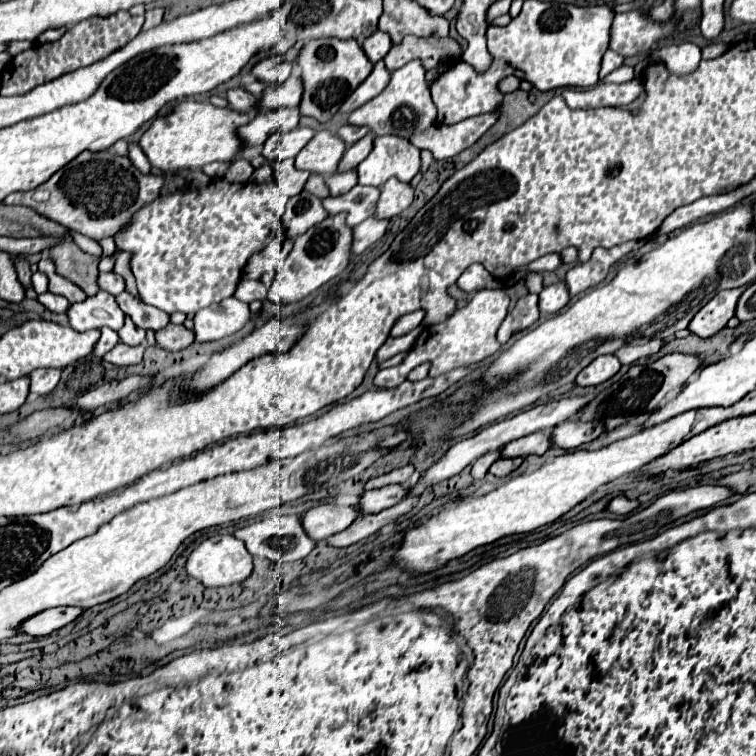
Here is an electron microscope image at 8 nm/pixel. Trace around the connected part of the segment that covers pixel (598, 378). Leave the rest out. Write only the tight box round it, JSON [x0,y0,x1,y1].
[575,355,621,387]

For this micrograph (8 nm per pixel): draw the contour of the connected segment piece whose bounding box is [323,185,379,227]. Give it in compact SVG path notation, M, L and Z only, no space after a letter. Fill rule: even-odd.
M355 185L345 195L323 199L323 205L329 211L329 215L347 213L345 225L347 227L355 227L355 225L359 225L361 221L365 221L367 217L373 215L373 207L377 203L377 195L379 195L379 189L377 187Z

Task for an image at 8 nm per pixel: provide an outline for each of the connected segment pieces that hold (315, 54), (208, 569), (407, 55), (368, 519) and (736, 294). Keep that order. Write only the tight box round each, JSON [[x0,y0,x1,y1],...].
[[297,39,373,121],[187,535,253,587],[383,35,461,71],[327,493,419,547],[687,287,745,339]]

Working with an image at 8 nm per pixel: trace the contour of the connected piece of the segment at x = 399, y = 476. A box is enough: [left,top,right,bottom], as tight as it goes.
[365,465,413,491]

